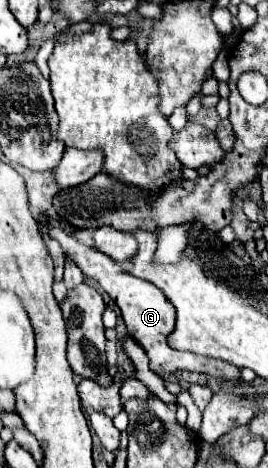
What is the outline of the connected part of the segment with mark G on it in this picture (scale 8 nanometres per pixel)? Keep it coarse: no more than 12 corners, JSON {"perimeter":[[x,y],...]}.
{"perimeter":[[49,227],[67,257],[109,293],[157,375],[239,379],[219,359],[175,351],[173,305],[117,261]]}

